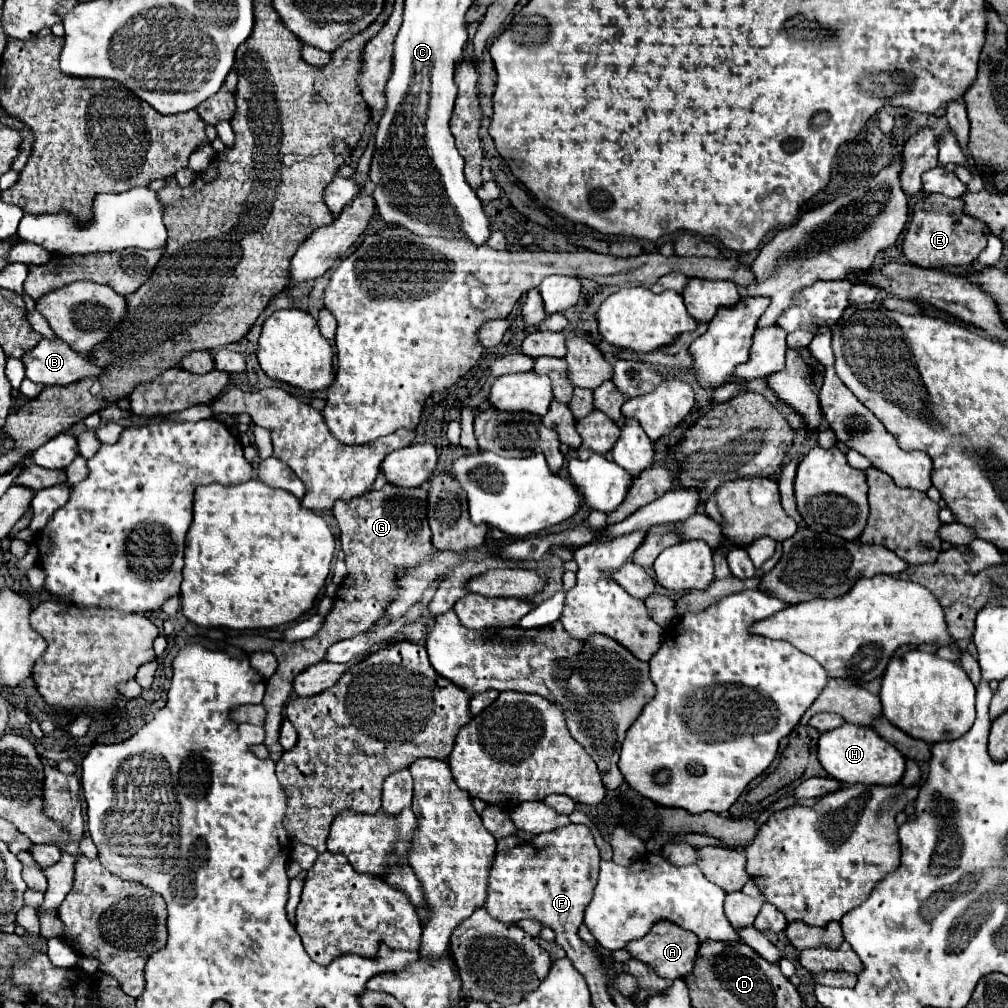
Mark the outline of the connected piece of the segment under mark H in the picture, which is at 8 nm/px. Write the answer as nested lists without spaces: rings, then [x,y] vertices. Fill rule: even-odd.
[[[844,724],[842,728],[836,728],[832,732],[820,734],[818,740],[818,760],[822,768],[832,776],[834,780],[846,782],[846,784],[898,784],[904,774],[904,756],[888,744],[874,728],[864,728],[856,724]]]

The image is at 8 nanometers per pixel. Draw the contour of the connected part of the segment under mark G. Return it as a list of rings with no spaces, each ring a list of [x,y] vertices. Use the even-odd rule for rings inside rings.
[[[384,484],[378,492],[368,492],[364,496],[352,498],[350,502],[336,502],[332,508],[342,536],[342,552],[346,554],[344,562],[348,566],[348,576],[340,584],[334,608],[326,616],[320,632],[312,638],[298,640],[298,642],[284,642],[284,640],[240,640],[238,646],[244,652],[258,652],[266,650],[272,652],[278,658],[278,670],[268,680],[266,696],[264,696],[264,708],[266,708],[266,748],[270,752],[272,760],[278,760],[282,756],[282,746],[278,742],[278,732],[282,724],[282,706],[290,698],[292,692],[292,680],[296,674],[304,672],[312,664],[318,664],[324,660],[326,650],[346,638],[354,638],[358,632],[366,632],[372,624],[376,624],[386,604],[392,602],[394,596],[394,568],[414,568],[430,560],[434,546],[430,542],[430,528],[426,518],[426,496],[428,486],[424,488],[400,488],[392,484]]]

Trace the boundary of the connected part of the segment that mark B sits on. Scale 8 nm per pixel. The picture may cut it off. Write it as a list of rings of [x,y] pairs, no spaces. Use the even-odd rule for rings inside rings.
[[[42,340],[22,358],[26,378],[42,386],[68,386],[86,376],[100,376],[104,370],[62,340]]]

